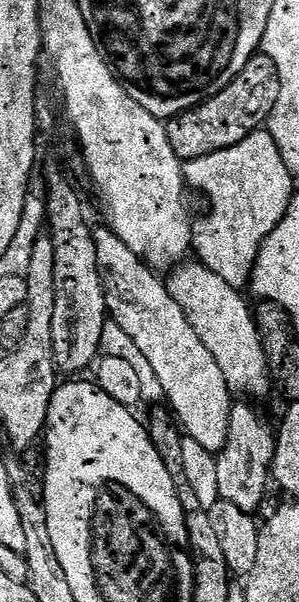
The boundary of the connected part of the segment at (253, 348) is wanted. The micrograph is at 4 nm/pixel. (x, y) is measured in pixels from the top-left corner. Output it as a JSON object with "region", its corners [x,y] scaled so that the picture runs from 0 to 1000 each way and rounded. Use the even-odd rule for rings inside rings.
{"region":[[[659,434],[612,435],[585,442],[565,457],[569,463],[552,465],[562,487],[656,550],[656,560],[682,570],[682,580],[722,593],[722,606],[736,606],[736,620],[749,620],[769,651],[900,651],[910,638],[903,618],[890,615],[890,588],[849,537],[839,505],[823,505],[826,492]]]}

